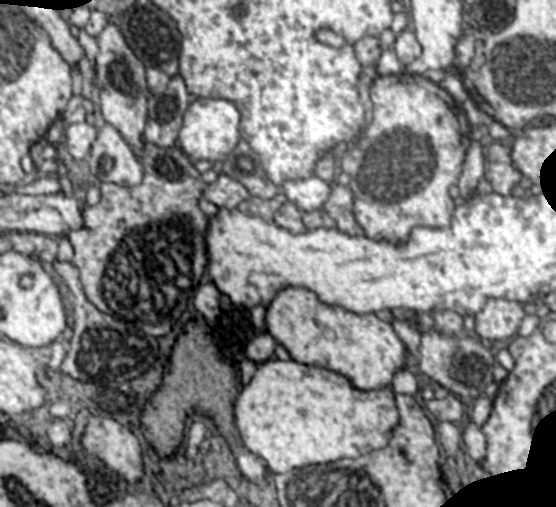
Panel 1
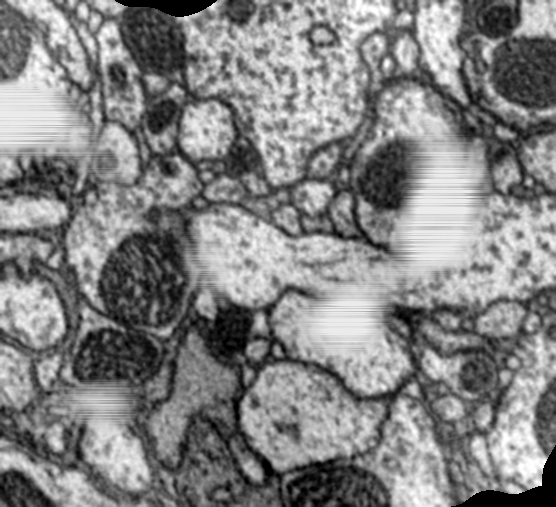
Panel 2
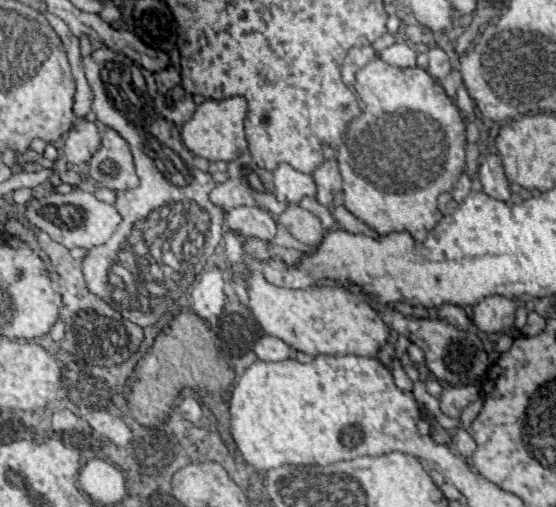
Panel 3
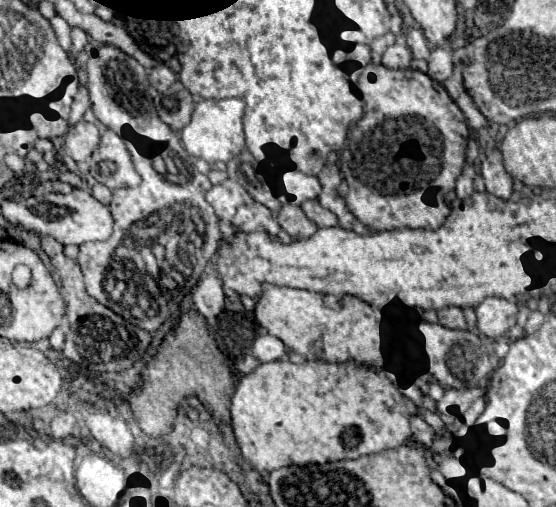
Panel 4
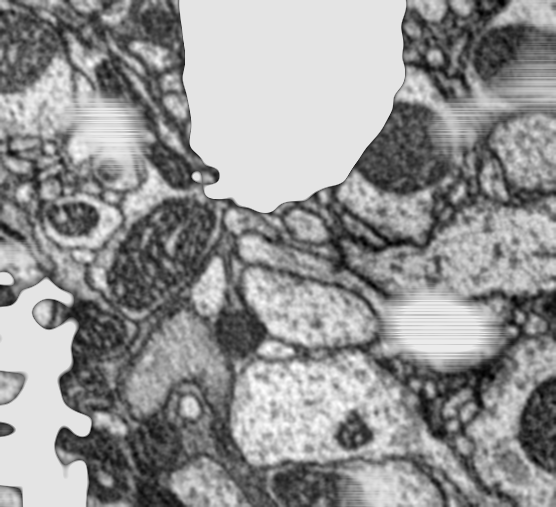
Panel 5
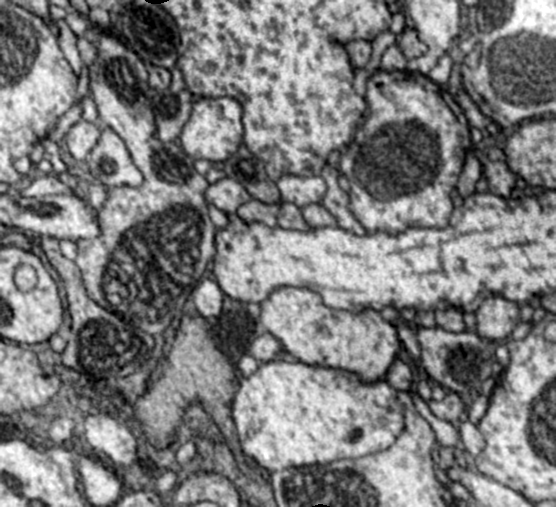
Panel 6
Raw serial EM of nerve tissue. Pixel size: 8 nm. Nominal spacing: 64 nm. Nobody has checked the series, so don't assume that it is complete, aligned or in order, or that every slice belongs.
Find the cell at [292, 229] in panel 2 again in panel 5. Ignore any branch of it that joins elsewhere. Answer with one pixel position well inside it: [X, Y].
[307, 227]

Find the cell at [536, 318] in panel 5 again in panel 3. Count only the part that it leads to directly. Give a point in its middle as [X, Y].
[536, 324]

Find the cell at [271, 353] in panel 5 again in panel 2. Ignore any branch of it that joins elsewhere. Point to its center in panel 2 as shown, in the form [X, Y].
[257, 351]

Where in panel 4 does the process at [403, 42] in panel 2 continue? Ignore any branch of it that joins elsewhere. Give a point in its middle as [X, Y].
[415, 40]

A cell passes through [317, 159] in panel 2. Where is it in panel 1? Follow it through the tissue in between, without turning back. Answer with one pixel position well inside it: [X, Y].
[324, 169]

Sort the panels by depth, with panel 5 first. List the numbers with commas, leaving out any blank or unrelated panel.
5, 3, 4, 6, 1, 2

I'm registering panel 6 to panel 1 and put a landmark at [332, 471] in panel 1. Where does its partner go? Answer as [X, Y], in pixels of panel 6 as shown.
[332, 471]

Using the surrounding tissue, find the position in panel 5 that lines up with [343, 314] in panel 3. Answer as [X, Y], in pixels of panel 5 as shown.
[343, 314]

